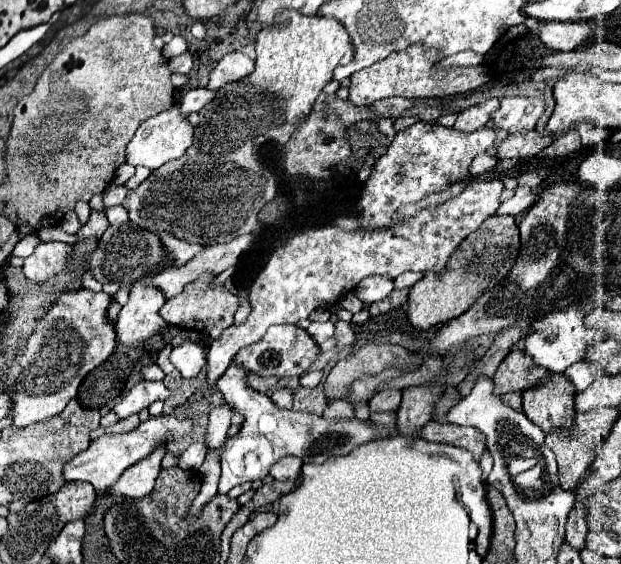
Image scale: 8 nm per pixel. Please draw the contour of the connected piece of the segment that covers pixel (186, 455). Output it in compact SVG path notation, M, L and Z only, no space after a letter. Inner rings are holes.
M193 443L179 456L178 466L185 470L198 470L204 462L206 453L207 449L204 443Z

